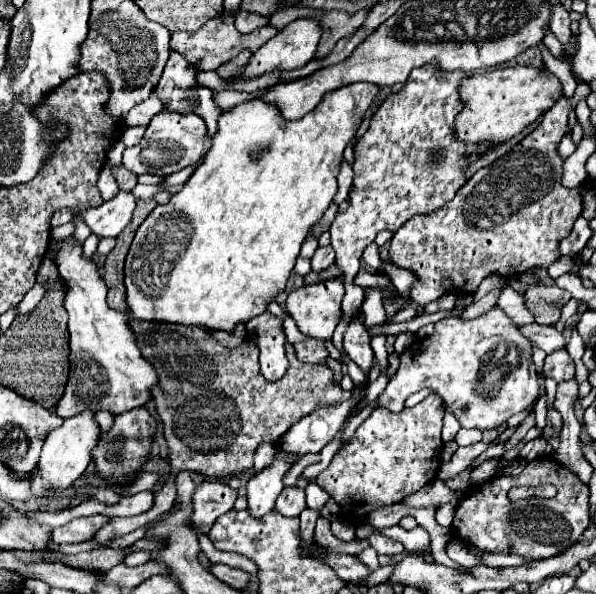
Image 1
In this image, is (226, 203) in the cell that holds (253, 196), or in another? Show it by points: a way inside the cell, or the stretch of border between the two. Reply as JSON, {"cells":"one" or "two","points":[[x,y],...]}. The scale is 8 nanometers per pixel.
{"cells":"one","points":[[240,202]]}

